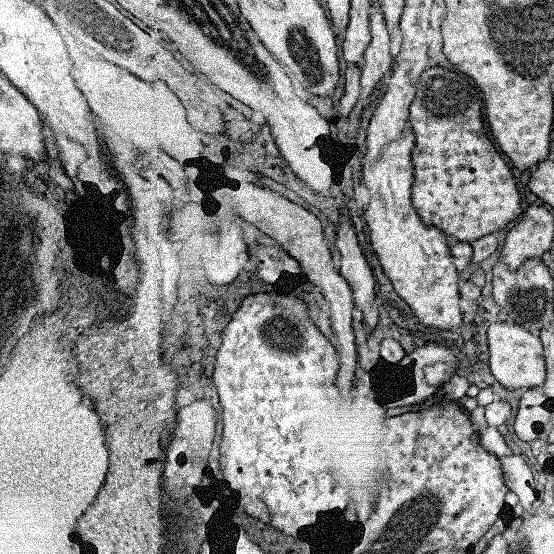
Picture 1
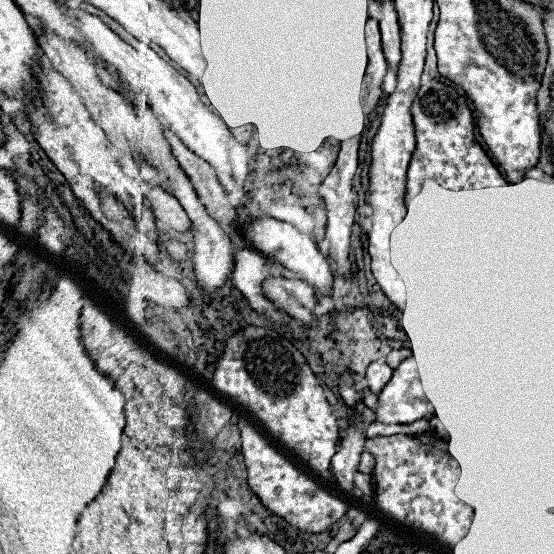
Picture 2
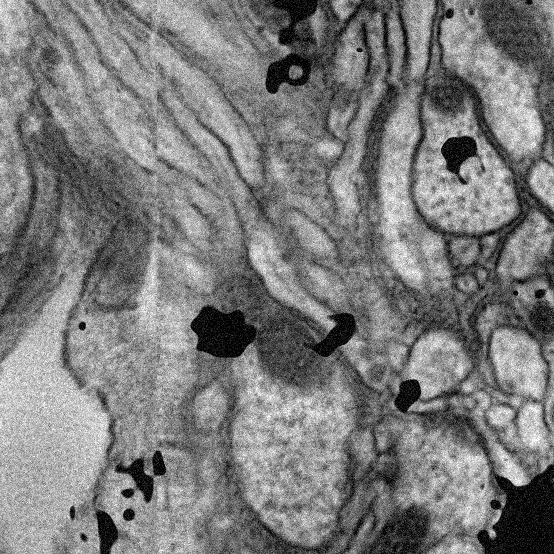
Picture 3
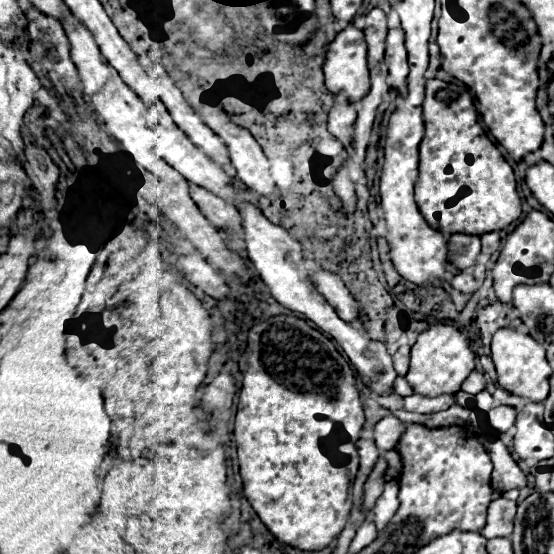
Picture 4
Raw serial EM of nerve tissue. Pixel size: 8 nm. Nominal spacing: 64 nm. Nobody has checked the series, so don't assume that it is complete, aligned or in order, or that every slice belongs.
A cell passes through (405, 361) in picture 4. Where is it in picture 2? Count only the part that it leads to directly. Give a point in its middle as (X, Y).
(378, 375)

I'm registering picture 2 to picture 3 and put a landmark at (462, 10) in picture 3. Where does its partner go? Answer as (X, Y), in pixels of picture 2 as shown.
(457, 17)

